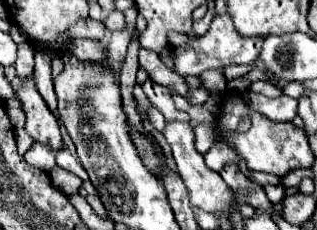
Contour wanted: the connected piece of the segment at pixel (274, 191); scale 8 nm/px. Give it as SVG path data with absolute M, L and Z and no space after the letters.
M265 185L263 189L265 189L265 193L267 193L267 197L269 197L269 201L271 201L271 203L283 201L283 199L285 199L285 195L287 195L283 185Z

